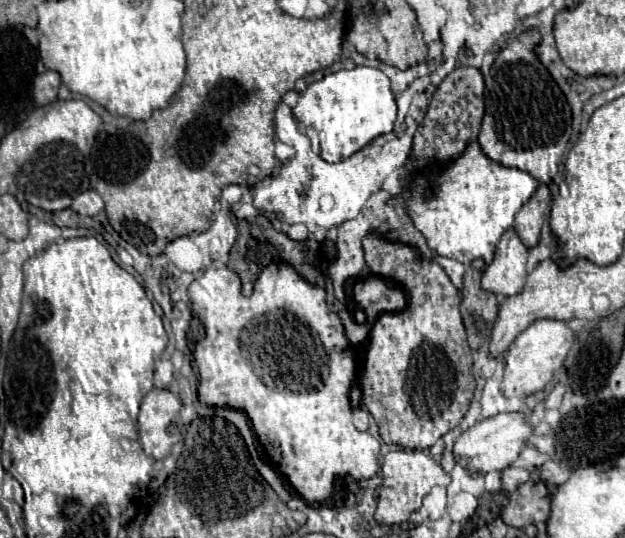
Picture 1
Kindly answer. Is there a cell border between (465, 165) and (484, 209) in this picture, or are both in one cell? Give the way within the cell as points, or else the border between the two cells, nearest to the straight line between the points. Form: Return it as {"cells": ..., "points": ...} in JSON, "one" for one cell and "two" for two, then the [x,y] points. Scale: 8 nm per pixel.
{"cells":"one","points":[[474,171],[474,193]]}

